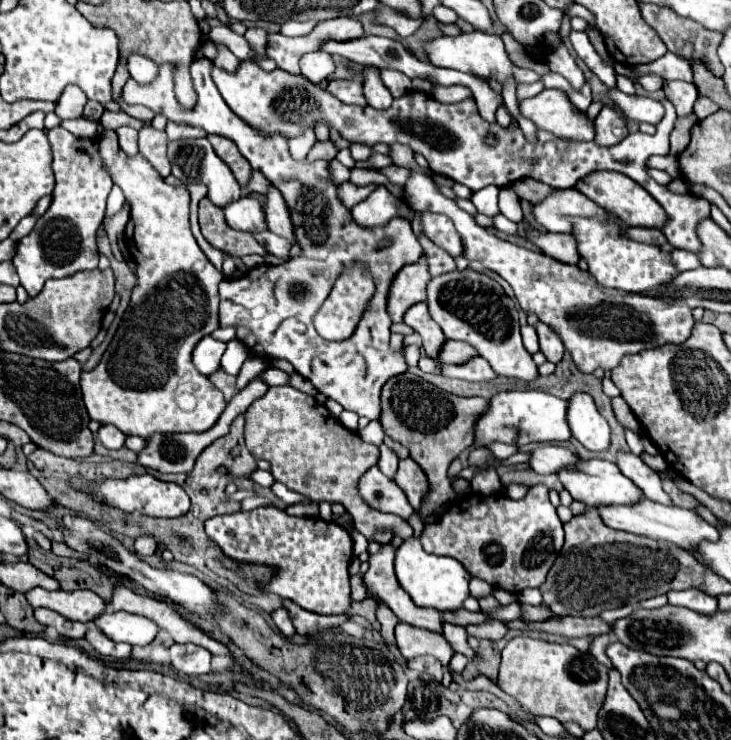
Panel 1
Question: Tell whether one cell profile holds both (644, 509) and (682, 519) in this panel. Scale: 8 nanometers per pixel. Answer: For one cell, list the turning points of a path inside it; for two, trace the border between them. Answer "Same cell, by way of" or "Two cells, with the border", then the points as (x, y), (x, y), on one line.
Same cell, by way of (663, 519)

